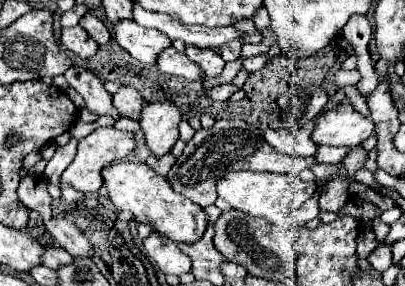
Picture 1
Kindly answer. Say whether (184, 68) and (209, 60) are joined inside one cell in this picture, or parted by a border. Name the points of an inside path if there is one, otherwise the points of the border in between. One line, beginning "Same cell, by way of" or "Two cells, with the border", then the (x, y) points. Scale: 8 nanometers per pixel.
Two cells, with the border (185, 53), (185, 55), (187, 55), (187, 57), (193, 63), (196, 63), (201, 68), (201, 79)

